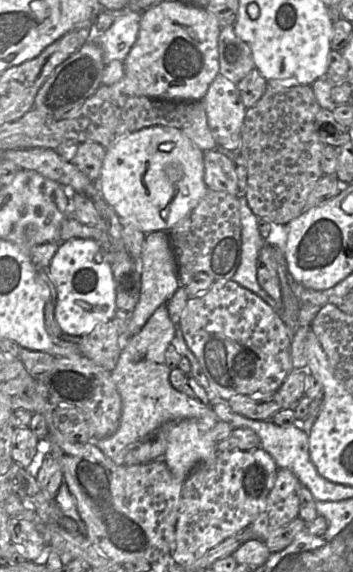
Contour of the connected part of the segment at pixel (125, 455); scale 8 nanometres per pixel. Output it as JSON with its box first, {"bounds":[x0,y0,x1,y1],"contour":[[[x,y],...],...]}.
{"bounds":[92,304,218,464],"contour":[[[166,304],[160,305],[143,325],[141,330],[130,338],[121,351],[116,367],[111,372],[122,401],[120,424],[116,432],[108,437],[92,440],[95,445],[115,464],[142,464],[148,462],[150,454],[150,433],[163,423],[186,418],[210,417],[218,420],[209,405],[200,404],[183,392],[173,388],[169,381],[171,370],[165,361],[165,352],[169,344],[185,356],[190,363],[190,375],[205,390],[208,399],[218,398],[203,373],[197,359],[187,346],[179,324],[171,321]]]}

